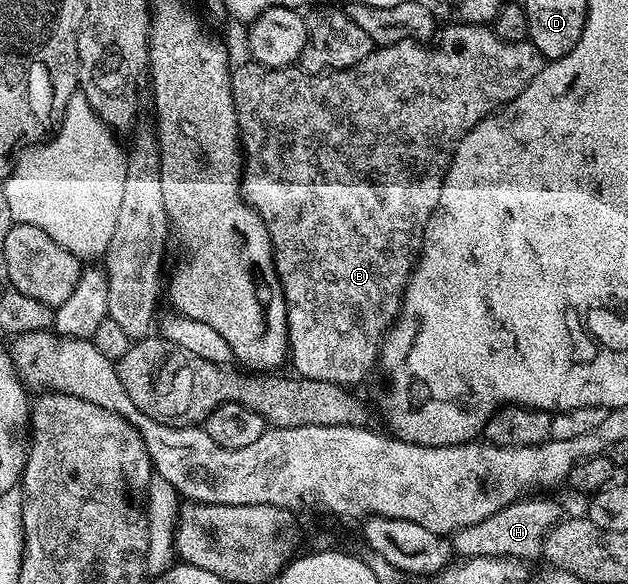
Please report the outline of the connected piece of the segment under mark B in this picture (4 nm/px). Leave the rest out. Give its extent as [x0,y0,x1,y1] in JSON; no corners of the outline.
[232,21,546,385]

